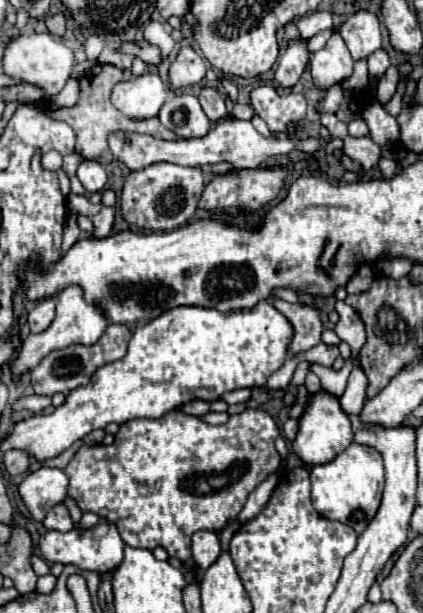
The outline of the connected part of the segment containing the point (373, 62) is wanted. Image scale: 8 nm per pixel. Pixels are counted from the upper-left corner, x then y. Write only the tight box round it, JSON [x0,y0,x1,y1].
[368,49,390,79]

